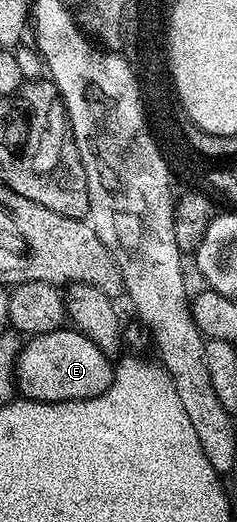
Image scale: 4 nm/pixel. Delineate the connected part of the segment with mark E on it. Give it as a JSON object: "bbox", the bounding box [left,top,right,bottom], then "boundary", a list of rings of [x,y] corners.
{"bbox":[16,329,113,403],"boundary":[[[59,329],[33,335],[16,357],[16,389],[23,398],[39,403],[97,399],[112,384],[113,360],[75,329]]]}

